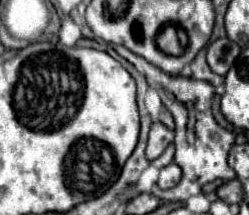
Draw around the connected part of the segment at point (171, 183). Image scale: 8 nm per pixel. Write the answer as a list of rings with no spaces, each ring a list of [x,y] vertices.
[[[169,163],[167,167],[161,169],[157,185],[161,189],[171,189],[171,187],[175,187],[179,183],[179,179],[181,179],[181,167],[177,163]]]

